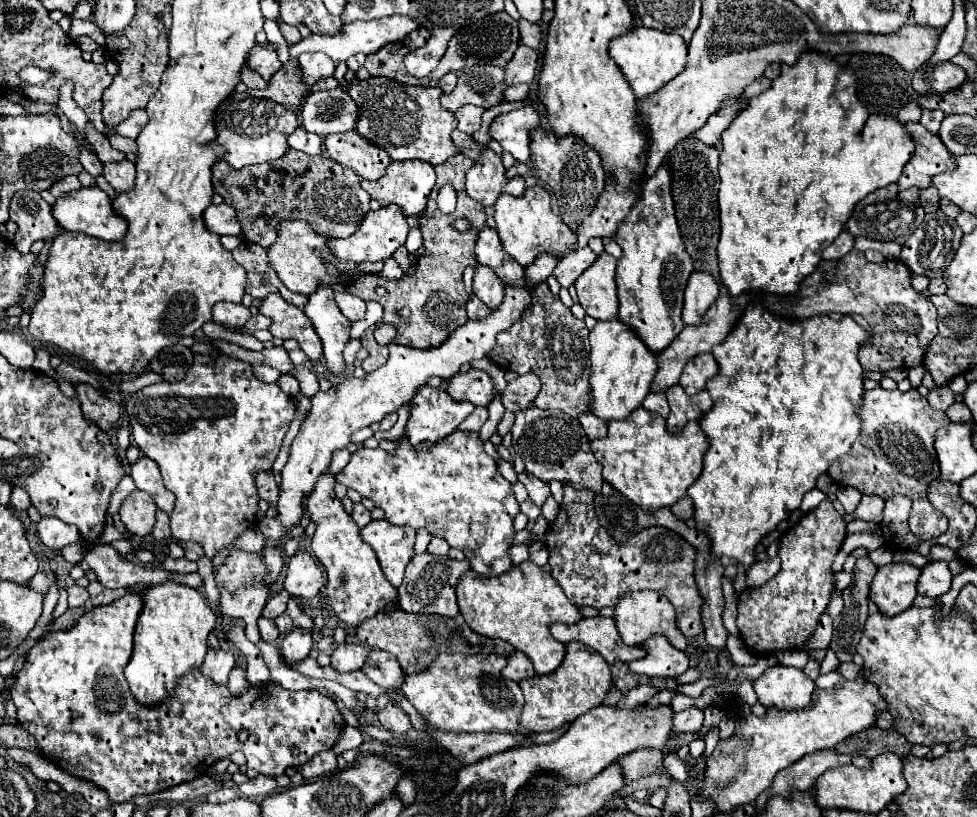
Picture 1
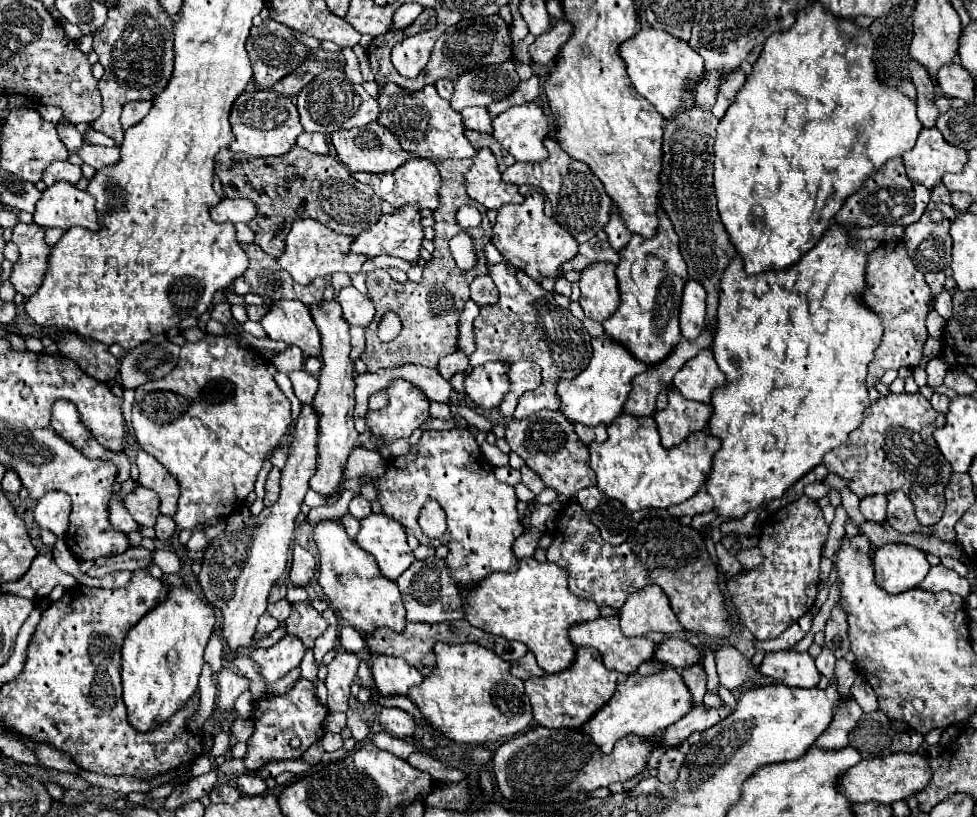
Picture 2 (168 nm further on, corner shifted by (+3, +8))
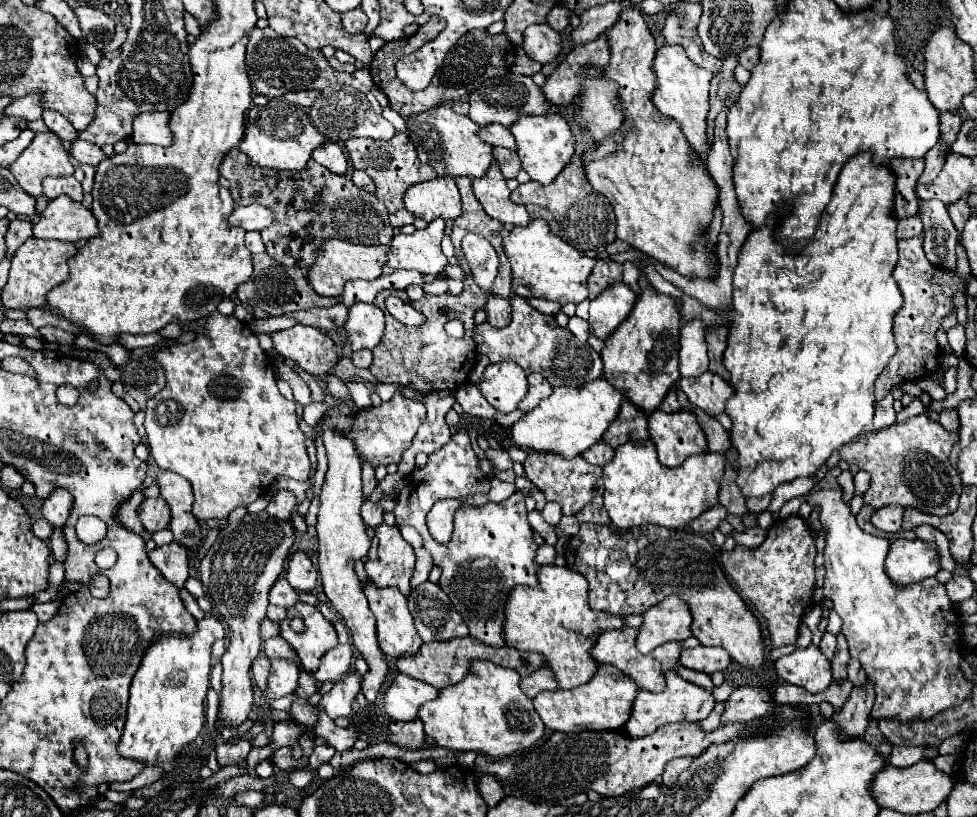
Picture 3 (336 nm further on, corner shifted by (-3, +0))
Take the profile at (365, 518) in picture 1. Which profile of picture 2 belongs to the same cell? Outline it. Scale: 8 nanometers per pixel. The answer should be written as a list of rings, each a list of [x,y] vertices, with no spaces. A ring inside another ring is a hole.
[[[359,494],[359,496],[355,496],[355,498],[351,500],[351,504],[349,504],[349,514],[355,516],[357,520],[361,520],[361,518],[365,518],[365,516],[371,514],[371,504]]]

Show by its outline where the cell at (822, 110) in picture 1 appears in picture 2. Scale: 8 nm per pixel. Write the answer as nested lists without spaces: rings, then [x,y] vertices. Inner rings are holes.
[[[809,2],[801,12],[795,16],[795,24],[789,30],[773,32],[761,50],[759,60],[753,64],[753,72],[747,76],[747,82],[737,92],[733,104],[727,108],[723,120],[717,126],[717,138],[715,138],[715,196],[717,196],[717,208],[721,214],[721,222],[725,224],[737,252],[741,252],[745,270],[749,274],[759,274],[763,270],[781,270],[791,264],[795,264],[807,250],[811,250],[817,244],[817,238],[823,236],[825,228],[833,220],[833,216],[841,210],[847,196],[851,196],[859,186],[869,178],[869,174],[875,172],[875,168],[881,168],[885,160],[903,156],[907,150],[911,150],[917,142],[919,132],[923,130],[923,124],[919,122],[915,108],[917,104],[907,98],[897,88],[885,88],[879,78],[873,64],[873,52],[875,52],[875,38],[867,28],[857,26],[853,20],[837,18],[831,12],[827,12],[821,2]]]

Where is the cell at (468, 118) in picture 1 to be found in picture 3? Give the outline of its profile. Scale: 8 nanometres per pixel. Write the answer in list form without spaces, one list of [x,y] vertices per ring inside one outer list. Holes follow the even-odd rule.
[[[487,124],[479,130],[479,138],[491,146],[505,146],[509,150],[515,150],[515,138],[513,134],[503,128],[501,124]]]

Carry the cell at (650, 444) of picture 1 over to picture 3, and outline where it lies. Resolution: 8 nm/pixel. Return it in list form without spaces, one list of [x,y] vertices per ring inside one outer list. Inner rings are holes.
[[[631,440],[615,448],[613,460],[603,466],[605,510],[609,512],[613,526],[621,530],[643,524],[683,528],[701,512],[717,506],[723,464],[723,454],[703,452],[689,456],[677,468],[667,468],[659,464],[653,440]]]

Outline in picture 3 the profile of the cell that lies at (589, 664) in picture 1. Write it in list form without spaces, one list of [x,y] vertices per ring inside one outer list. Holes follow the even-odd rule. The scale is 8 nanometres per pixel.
[[[599,664],[591,682],[577,686],[573,690],[539,692],[533,698],[535,710],[543,724],[553,732],[583,732],[583,730],[619,730],[629,718],[633,698],[637,694],[637,684],[631,682],[623,672],[611,664]]]

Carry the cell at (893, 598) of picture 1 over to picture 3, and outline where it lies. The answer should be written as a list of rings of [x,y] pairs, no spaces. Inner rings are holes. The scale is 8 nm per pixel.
[[[897,540],[885,560],[885,572],[897,586],[917,584],[939,570],[939,558],[933,544],[923,540]]]

